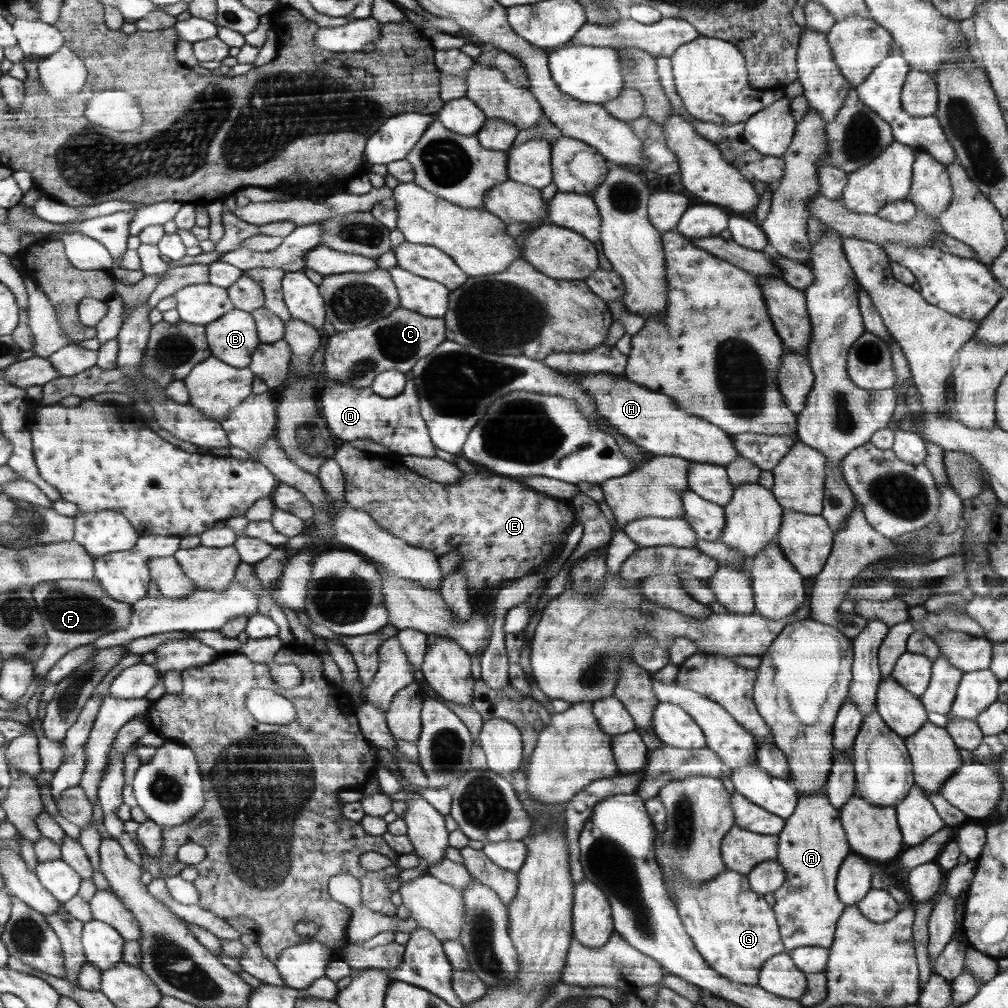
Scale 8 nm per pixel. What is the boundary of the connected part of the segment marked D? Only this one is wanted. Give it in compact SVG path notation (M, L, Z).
M412 372L406 373L404 391L393 398L384 399L375 394L371 387L352 388L340 384L337 380L326 378L326 387L322 394L324 418L334 437L345 441L369 438L386 448L387 455L398 460L405 455L434 457L435 448L429 437L425 420L420 416L420 403L416 395L416 386Z

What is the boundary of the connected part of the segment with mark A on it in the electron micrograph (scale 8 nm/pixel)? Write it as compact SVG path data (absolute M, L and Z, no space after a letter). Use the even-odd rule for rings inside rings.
M800 793L795 813L778 834L778 862L785 868L787 879L783 887L774 892L775 911L786 952L800 947L829 948L835 940L840 915L847 908L839 899L835 885L839 868L853 851L843 828L842 814L825 794Z

